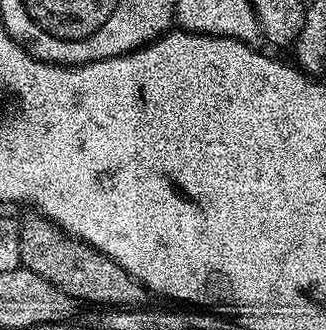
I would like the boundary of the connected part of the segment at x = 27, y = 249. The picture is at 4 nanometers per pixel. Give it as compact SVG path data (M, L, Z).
M31 213L27 220L19 223L19 261L37 273L37 277L45 277L45 281L57 285L57 289L80 304L100 303L98 306L103 309L130 309L144 306L149 299L147 288L125 273L121 265L105 257L97 248L68 235L38 213Z

